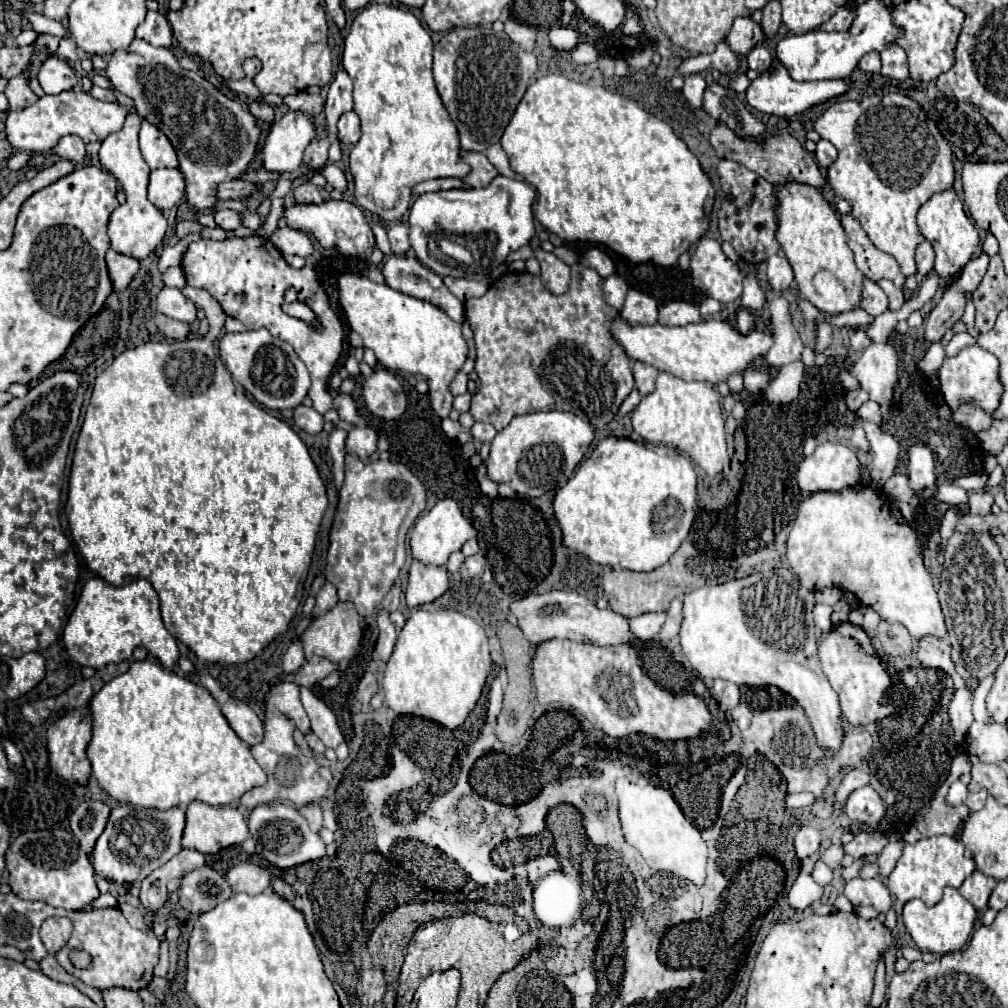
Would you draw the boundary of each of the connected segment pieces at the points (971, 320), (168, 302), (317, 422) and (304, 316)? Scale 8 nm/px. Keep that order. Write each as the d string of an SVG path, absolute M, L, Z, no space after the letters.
M968 294L962 321L967 326L967 332L974 338L977 338L979 336L979 332L975 331L975 307L973 304L972 294Z
M164 286L156 298L156 310L174 320L182 320L192 324L196 320L196 306L190 298L182 294L180 288Z
M304 404L294 408L294 424L308 434L318 434L318 432L322 432L322 426L324 426L322 414L316 412L314 408L304 406Z
M296 300L296 302L292 302L292 304L282 304L282 310L286 312L286 314L290 314L290 316L294 316L294 318L300 318L300 320L304 320L306 324L316 324L316 314L312 312L312 308L306 304L306 302L300 302L300 300Z

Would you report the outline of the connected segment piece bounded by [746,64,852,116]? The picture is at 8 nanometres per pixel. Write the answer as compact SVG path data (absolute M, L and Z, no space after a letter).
M780 64L774 72L770 74L762 74L756 80L750 82L748 90L746 90L746 98L750 102L752 108L756 108L758 112L766 112L766 114L774 114L774 116L794 116L800 114L804 110L808 110L810 106L822 104L830 98L842 96L846 90L852 88L852 82L848 78L838 78L838 80L814 80L814 82L798 82L794 80L788 70Z

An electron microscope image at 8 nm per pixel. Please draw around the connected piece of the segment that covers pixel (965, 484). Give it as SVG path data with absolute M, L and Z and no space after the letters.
M983 471L983 473L980 475L975 474L975 475L969 475L969 476L961 476L959 478L957 478L957 484L962 487L965 488L965 490L969 491L969 490L981 490L987 480L988 480L988 474Z

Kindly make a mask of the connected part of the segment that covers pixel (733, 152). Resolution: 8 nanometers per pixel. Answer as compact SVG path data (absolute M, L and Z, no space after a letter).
M718 124L710 134L710 144L716 150L718 158L728 158L728 160L740 162L776 186L786 184L786 182L800 182L800 184L814 186L820 192L824 188L824 176L822 176L820 166L816 164L814 156L810 152L806 152L802 148L802 144L790 134L770 134L762 142L756 142L756 140L736 136L726 124Z

